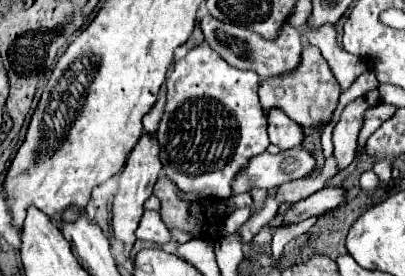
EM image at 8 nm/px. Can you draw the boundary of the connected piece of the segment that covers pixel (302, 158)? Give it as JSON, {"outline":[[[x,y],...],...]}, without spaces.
{"outline":[[[304,147],[286,149],[278,155],[262,153],[254,157],[244,171],[240,171],[232,183],[232,191],[246,193],[252,187],[278,187],[282,183],[306,177],[314,167],[314,153]]]}

